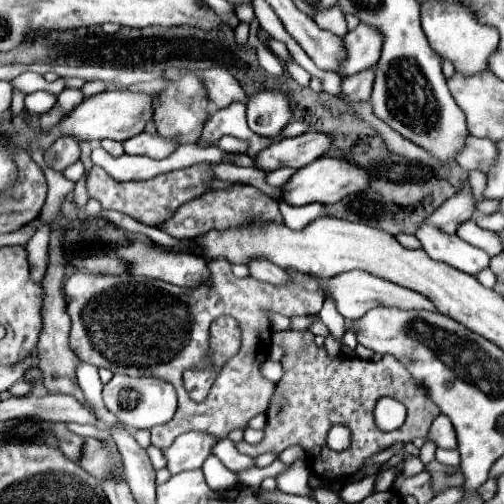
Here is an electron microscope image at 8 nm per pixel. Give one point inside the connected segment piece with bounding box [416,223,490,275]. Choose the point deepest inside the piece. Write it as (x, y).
(450, 249)

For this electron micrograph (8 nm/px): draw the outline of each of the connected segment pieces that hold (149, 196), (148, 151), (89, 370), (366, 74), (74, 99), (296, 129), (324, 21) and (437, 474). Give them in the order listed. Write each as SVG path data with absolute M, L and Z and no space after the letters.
M200 163L200 165L180 169L180 171L156 175L146 181L126 181L126 183L112 179L102 167L92 167L92 171L88 175L88 193L90 193L90 197L98 199L104 209L114 209L114 211L126 213L126 215L134 217L136 221L142 221L144 225L158 225L158 221L168 219L182 203L204 193L206 191L204 181L210 181L210 179L212 179L212 171L210 171L208 163Z
M146 131L124 141L124 149L128 155L146 155L152 159L164 159L164 157L172 155L178 145L180 145L178 139L166 139L160 133L150 135Z
M80 363L78 369L76 369L76 373L78 373L78 385L84 391L86 401L96 409L96 415L100 415L100 421L104 421L110 427L122 425L112 413L106 411L104 403L100 401L102 399L102 395L100 395L102 383L100 383L100 377L98 377L98 367L92 367L88 363Z
M376 65L374 67L368 67L368 69L364 69L364 71L356 73L356 75L344 77L342 91L352 101L368 101L370 99L370 93L372 93L374 77L376 77Z
M64 89L60 95L58 95L58 103L54 105L54 109L50 109L48 113L44 113L40 117L40 127L42 129L48 129L50 125L56 125L56 121L60 121L66 113L70 112L72 107L76 107L76 103L80 103L84 99L82 91L80 89Z
M290 121L290 123L280 131L280 139L296 137L296 135L302 135L304 131L308 131L308 125L306 125L306 123L302 123L302 121Z
M332 7L332 9L326 9L324 13L318 13L318 17L316 17L314 21L316 21L316 25L320 25L322 29L332 31L332 33L338 35L338 37L344 37L344 35L348 33L344 13L342 13L338 7Z
M432 461L426 469L432 475L436 493L440 493L446 487L454 487L454 485L460 487L460 485L464 485L464 475L462 475L460 467L450 467L450 465L442 465L438 461Z

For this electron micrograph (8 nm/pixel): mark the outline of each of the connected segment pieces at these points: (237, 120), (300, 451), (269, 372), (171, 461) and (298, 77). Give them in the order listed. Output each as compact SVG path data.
M232 103L226 109L220 109L214 115L210 115L208 121L204 123L204 129L202 129L198 143L212 145L212 141L216 143L224 135L232 135L232 137L248 141L250 143L250 151L248 151L250 157L256 157L256 153L260 149L270 145L268 137L260 137L260 135L256 135L248 129L248 125L246 125L246 105L242 105L242 103Z
M299 445L288 447L279 455L279 459L289 465L297 460L304 460L305 458L306 453L304 449Z
M270 359L262 365L262 375L266 377L266 379L270 379L272 383L278 383L280 379L282 379L282 375L284 375L284 369L282 369L282 365L280 363L270 363Z
M190 431L180 435L168 449L164 449L164 457L168 461L168 471L172 475L202 467L204 459L212 453L212 447L218 443L218 437L210 433Z
M290 61L290 63L286 63L286 71L292 75L292 79L296 81L296 83L300 83L300 85L308 85L308 81L310 81L310 75L296 63L296 61Z

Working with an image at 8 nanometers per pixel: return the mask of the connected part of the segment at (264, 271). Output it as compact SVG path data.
M264 259L250 261L248 267L250 267L250 277L254 277L258 281L266 281L272 285L288 285L292 281L288 271L272 265L270 261L264 261Z

